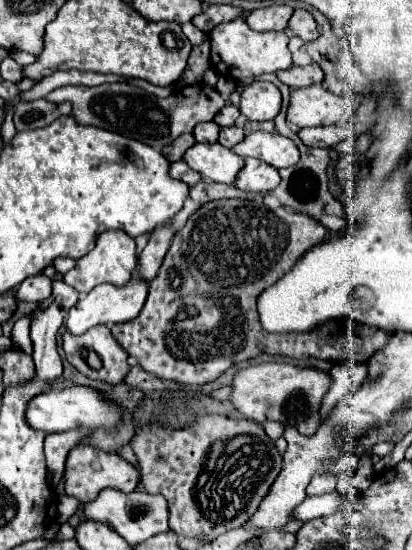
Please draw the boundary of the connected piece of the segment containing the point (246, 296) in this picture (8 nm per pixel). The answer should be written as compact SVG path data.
M249 200L209 202L189 218L181 232L175 234L157 278L149 282L149 296L141 314L131 322L115 324L111 332L115 340L139 360L143 370L155 374L157 378L183 384L213 382L233 364L251 360L259 354L283 354L297 360L317 358L345 364L367 362L389 342L393 332L381 332L377 328L357 324L357 320L329 320L311 332L273 334L261 328L257 316L257 296L285 276L309 248L329 240L329 236L331 232L319 220L301 212L291 212L283 206L269 210L265 206L255 206Z

